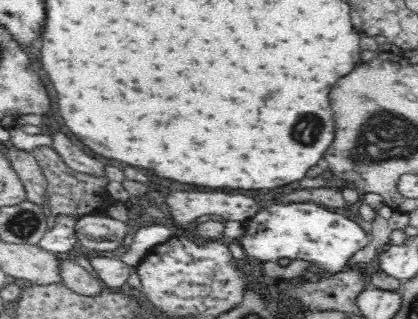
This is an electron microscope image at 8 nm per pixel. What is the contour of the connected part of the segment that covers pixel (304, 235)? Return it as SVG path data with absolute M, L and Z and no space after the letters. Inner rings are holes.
M311 202L271 204L267 208L261 208L253 220L245 222L245 228L247 232L239 238L239 244L243 246L247 256L253 256L263 264L277 264L277 260L281 258L289 258L291 262L303 260L311 262L311 270L317 268L331 274L349 266L349 260L359 250L369 246L369 234L357 222Z

